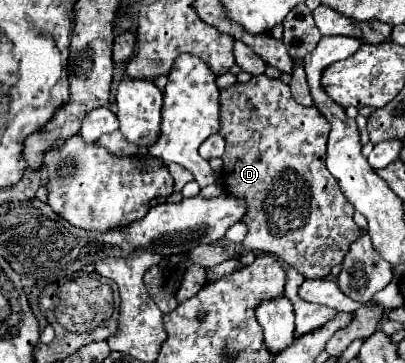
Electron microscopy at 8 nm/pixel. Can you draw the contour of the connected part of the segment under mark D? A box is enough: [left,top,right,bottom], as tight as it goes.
[220,75,362,335]

